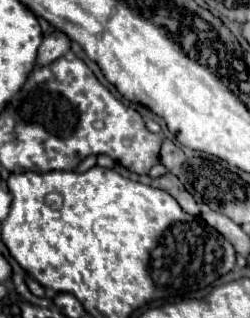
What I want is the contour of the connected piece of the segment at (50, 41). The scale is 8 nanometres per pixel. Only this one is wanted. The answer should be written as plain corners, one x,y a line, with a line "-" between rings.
53,31
51,35
47,35
39,47
39,57
37,57
37,65
49,65
51,61
59,59
61,55
65,55
71,49
71,39
61,33
61,31

